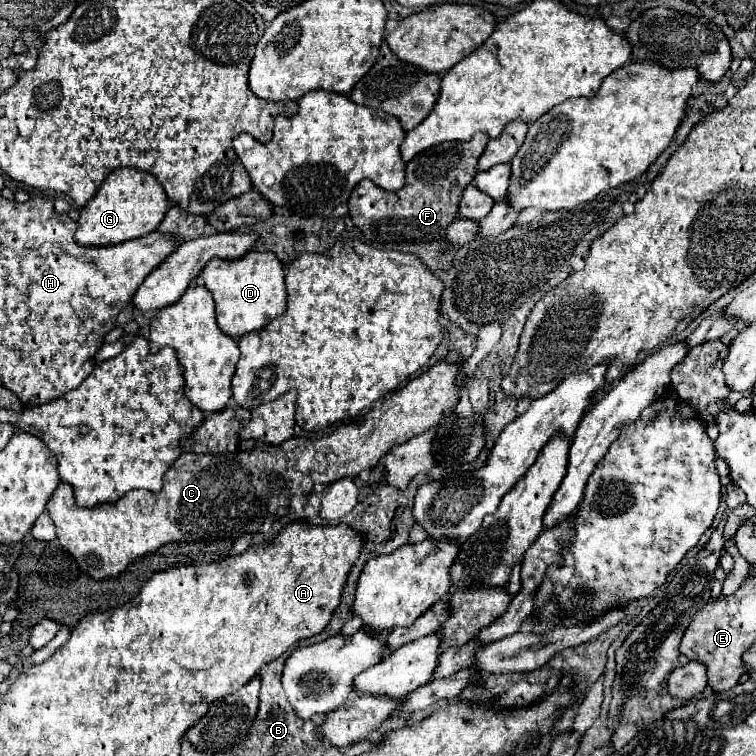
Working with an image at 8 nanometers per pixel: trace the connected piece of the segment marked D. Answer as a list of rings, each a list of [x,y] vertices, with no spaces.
[[[249,250],[245,256],[237,260],[217,260],[213,258],[203,268],[205,286],[211,290],[215,298],[215,312],[219,328],[233,338],[241,338],[247,332],[259,330],[271,318],[283,314],[287,310],[287,286],[283,280],[283,264],[281,260],[265,250]]]

